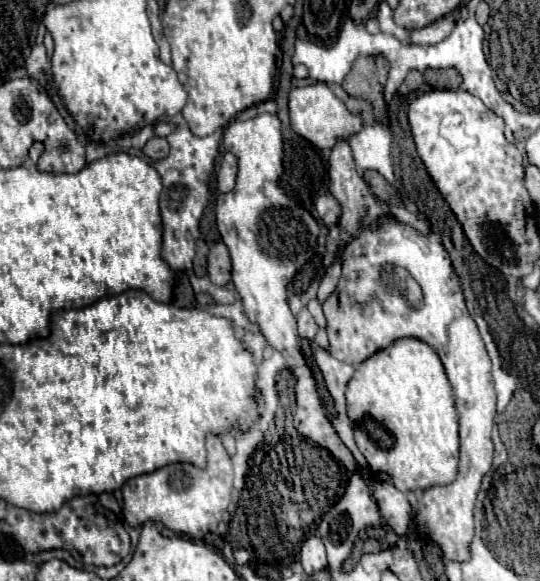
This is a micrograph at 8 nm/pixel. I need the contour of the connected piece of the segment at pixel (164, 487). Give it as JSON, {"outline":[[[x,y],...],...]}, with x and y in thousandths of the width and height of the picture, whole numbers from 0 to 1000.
{"outline":[[[383,750],[383,802],[376,809],[354,799],[313,799],[280,816],[261,816],[235,826],[224,840],[228,850],[228,892],[239,905],[254,909],[272,895],[298,898],[357,929],[372,929],[380,919],[398,916],[409,898],[409,885],[428,864],[431,843],[431,799],[417,778],[406,750]]]}

